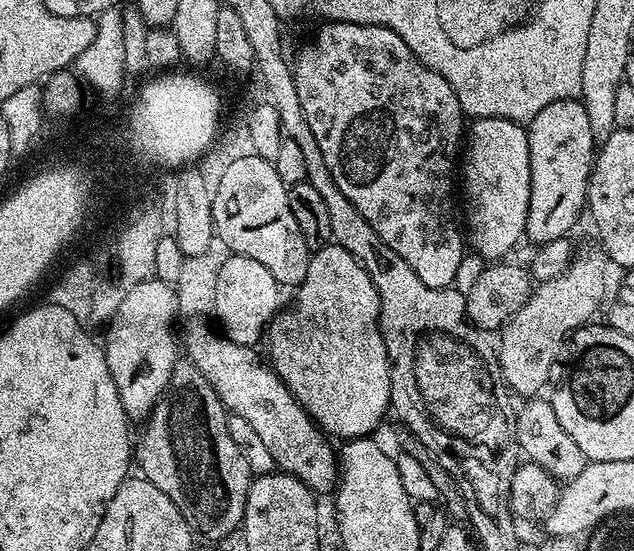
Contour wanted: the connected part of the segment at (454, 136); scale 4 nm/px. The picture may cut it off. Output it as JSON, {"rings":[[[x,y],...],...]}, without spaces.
{"rings":[[[325,22],[320,25],[322,28],[313,36],[310,44],[305,44],[297,52],[297,61],[292,61],[293,81],[295,90],[299,92],[299,103],[303,106],[303,114],[307,118],[307,126],[311,126],[311,134],[315,134],[315,142],[319,142],[319,150],[323,150],[323,158],[327,161],[327,170],[331,170],[331,178],[347,198],[371,222],[375,234],[427,282],[427,286],[436,288],[450,287],[455,278],[455,270],[459,270],[461,257],[466,255],[467,248],[461,245],[463,232],[457,229],[457,224],[453,221],[453,176],[455,180],[455,165],[459,160],[459,149],[463,144],[463,113],[459,106],[459,98],[455,98],[455,90],[435,70],[428,68],[417,55],[395,34],[395,30],[384,28],[383,26],[367,26],[366,24],[339,24],[336,22]]]}

